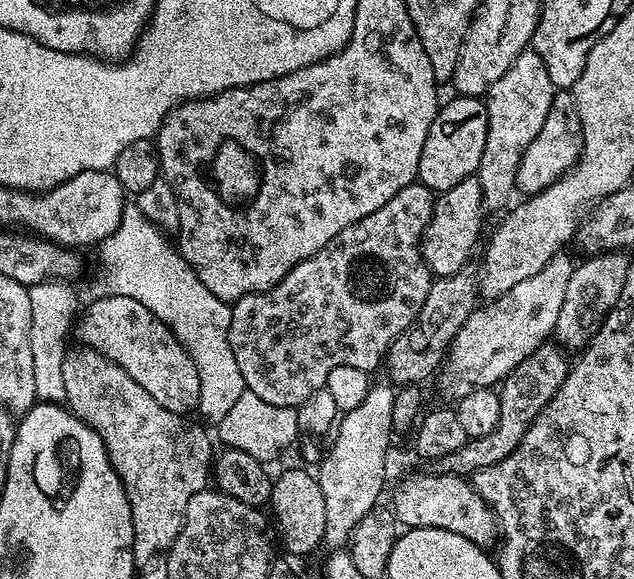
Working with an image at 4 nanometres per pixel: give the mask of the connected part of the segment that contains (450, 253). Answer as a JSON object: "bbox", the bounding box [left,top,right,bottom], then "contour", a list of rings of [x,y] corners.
{"bbox":[421,175,485,277],"contour":[[[478,175],[457,182],[449,190],[438,193],[435,209],[429,218],[429,226],[425,226],[421,247],[423,260],[432,277],[452,276],[457,274],[472,259],[471,251],[479,240],[479,231],[483,228],[483,212],[485,205]]]}

